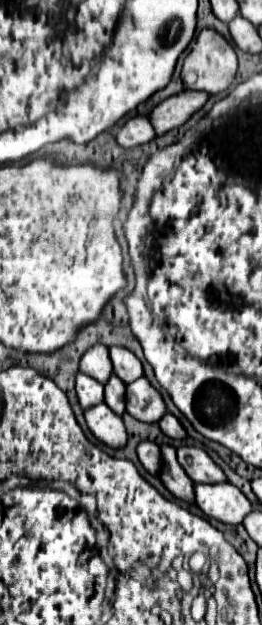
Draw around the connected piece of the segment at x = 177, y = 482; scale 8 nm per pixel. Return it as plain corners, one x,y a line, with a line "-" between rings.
162,444
160,452
162,452
162,468
164,468
164,470
160,470
160,480
164,482
164,486
176,498
186,500
186,502
194,502
194,498
192,498
194,482
188,478
188,474
184,474
184,468
178,464
174,446

